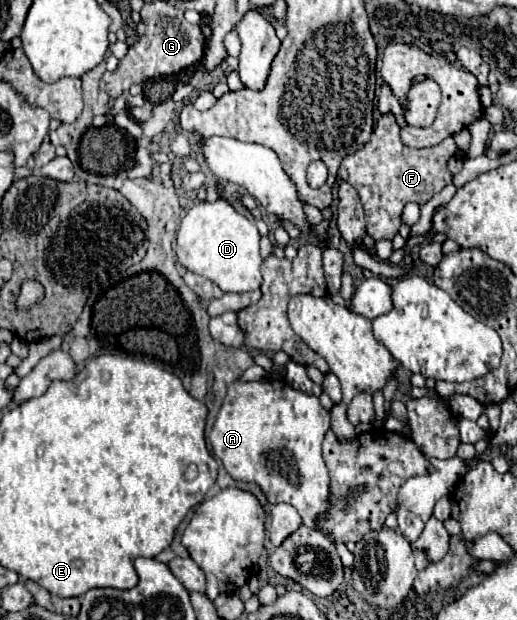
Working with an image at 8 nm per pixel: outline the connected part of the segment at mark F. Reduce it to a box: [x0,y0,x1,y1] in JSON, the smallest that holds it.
[338,114,456,240]

